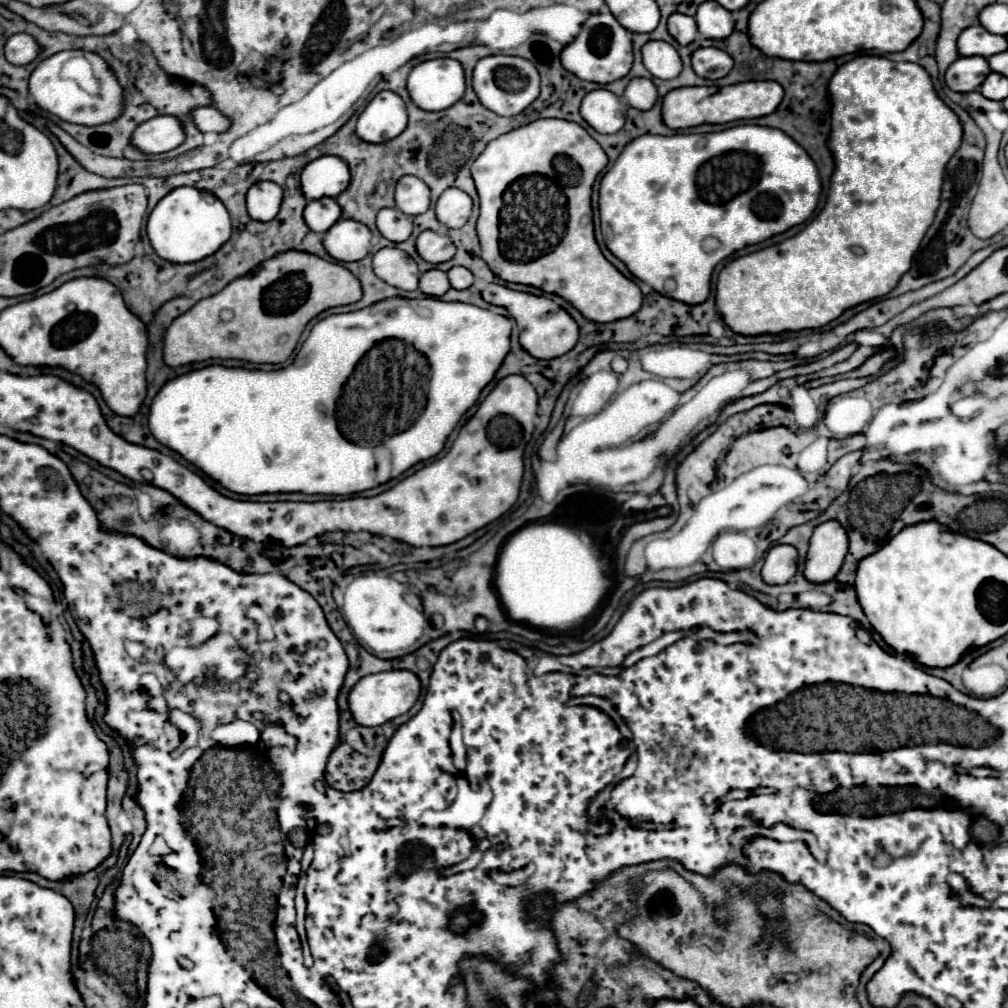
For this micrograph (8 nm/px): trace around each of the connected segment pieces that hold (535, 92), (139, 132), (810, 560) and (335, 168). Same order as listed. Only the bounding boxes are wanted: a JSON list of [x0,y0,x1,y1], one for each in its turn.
[[473,56,539,116],[131,116,185,154],[803,522,849,584],[301,156,349,200]]

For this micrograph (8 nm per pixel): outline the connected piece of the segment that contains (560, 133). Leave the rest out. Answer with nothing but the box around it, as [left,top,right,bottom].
[471,118,643,322]

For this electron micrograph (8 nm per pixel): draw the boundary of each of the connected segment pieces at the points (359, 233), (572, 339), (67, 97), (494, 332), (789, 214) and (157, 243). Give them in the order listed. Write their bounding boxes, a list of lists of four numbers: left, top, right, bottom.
[[325,220,371,262],[483,284,579,360],[29,50,121,126],[149,296,511,494],[601,124,819,304],[146,186,231,264]]

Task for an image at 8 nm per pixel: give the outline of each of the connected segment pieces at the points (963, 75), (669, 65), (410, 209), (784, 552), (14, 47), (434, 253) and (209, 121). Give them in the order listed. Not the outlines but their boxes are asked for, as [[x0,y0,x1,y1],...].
[[945,58,991,92],[643,42,681,80],[397,176,429,216],[761,544,797,584],[5,34,37,66],[417,230,455,264],[191,106,229,132]]

